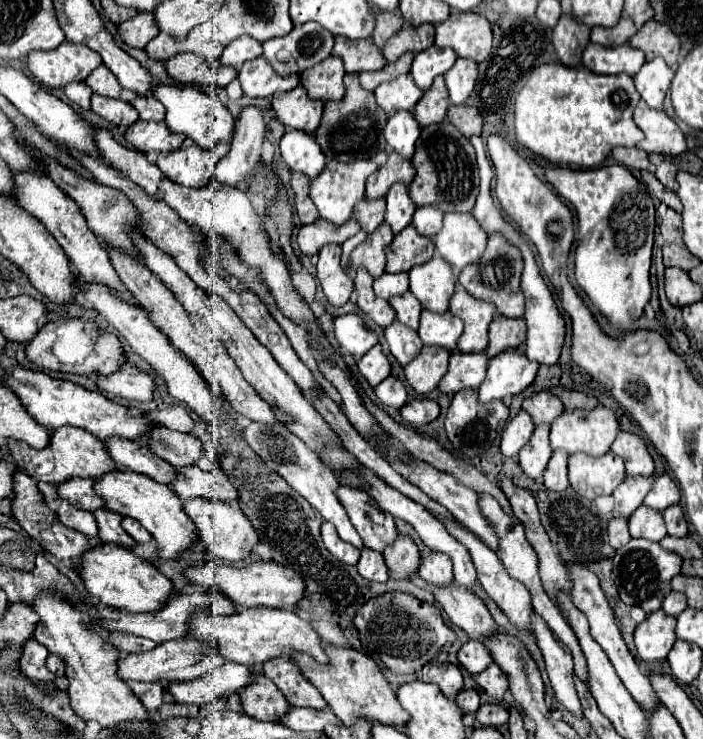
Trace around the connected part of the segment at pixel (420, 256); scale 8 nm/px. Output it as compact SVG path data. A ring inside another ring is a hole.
M413 225L405 227L399 235L395 235L393 243L385 249L387 253L387 273L409 273L415 265L427 263L433 253L435 245L429 237L417 235Z

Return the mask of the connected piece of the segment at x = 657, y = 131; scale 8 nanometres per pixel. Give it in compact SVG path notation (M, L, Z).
M639 101L633 113L633 121L645 133L645 139L637 145L639 149L669 157L681 155L687 149L683 131L675 125L673 119L665 115L665 111L651 109L645 101Z

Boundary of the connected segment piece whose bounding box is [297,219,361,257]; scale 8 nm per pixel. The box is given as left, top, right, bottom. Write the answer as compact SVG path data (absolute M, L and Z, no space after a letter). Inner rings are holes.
M317 219L311 225L303 225L299 235L297 235L297 243L303 255L307 257L315 257L319 253L319 249L327 243L345 243L349 237L353 237L355 233L359 233L359 223L355 219L349 219L345 225L331 225L325 219Z

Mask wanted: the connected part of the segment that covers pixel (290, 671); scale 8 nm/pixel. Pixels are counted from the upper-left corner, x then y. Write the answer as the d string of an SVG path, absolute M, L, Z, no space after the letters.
M275 659L267 661L263 665L263 673L279 687L279 691L285 695L285 699L293 707L313 707L313 709L325 709L325 699L321 693L301 675L297 665L289 659Z

